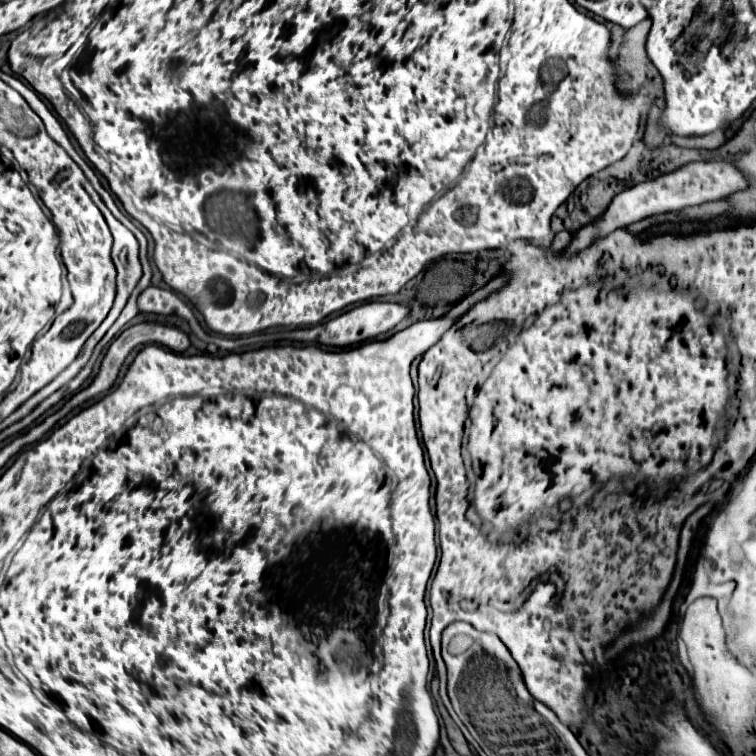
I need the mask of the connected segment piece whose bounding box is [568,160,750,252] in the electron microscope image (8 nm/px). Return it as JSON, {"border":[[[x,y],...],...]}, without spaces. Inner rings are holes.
{"border":[[[700,160],[700,162],[690,162],[690,164],[684,164],[682,168],[674,170],[674,172],[668,172],[668,174],[662,174],[654,180],[648,180],[648,182],[642,182],[630,190],[624,190],[620,192],[610,208],[606,210],[606,214],[602,218],[598,218],[596,222],[580,228],[568,250],[570,252],[578,252],[582,248],[586,248],[586,244],[592,244],[596,238],[600,236],[606,236],[608,232],[616,230],[616,228],[626,228],[630,226],[632,222],[638,222],[642,218],[648,218],[648,216],[654,216],[654,214],[660,214],[660,212],[668,212],[668,210],[680,210],[680,208],[686,208],[686,206],[696,206],[696,204],[704,204],[704,202],[710,202],[710,200],[722,200],[734,192],[740,192],[740,190],[746,190],[750,186],[748,178],[730,162],[722,162],[722,160]]]}

